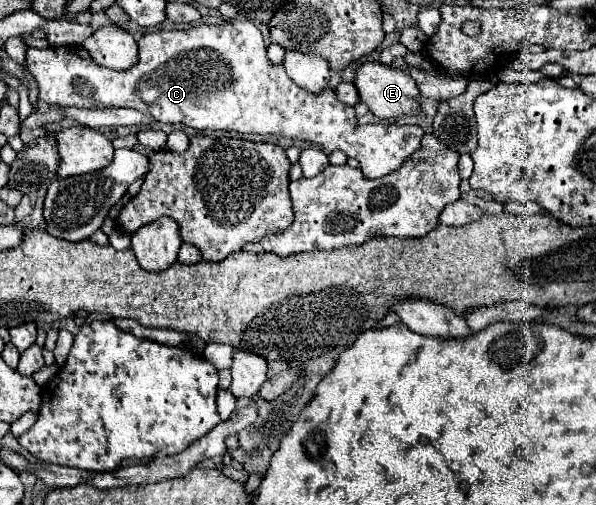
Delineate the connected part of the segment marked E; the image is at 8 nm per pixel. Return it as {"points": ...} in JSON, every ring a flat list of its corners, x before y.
{"points":[[364,62,354,72,354,86,358,88,360,100,370,108,376,118,400,118,418,108,418,88,414,80,404,70,396,70,392,66,384,66,380,62]]}

